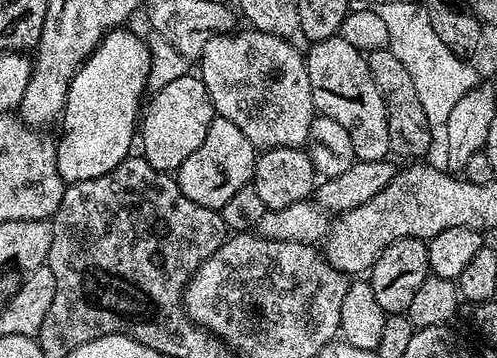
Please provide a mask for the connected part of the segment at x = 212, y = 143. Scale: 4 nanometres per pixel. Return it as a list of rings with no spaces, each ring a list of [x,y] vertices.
[[[215,118],[209,133],[205,133],[205,141],[201,141],[201,146],[179,166],[177,182],[181,193],[185,193],[189,201],[197,201],[197,205],[223,207],[237,189],[250,184],[251,174],[255,172],[256,154],[256,147],[245,133],[241,133],[241,129],[237,129],[237,125],[233,125],[233,121]]]

